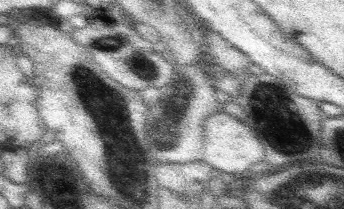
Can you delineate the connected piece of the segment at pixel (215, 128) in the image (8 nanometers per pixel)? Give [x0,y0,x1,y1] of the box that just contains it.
[202,109,266,179]

